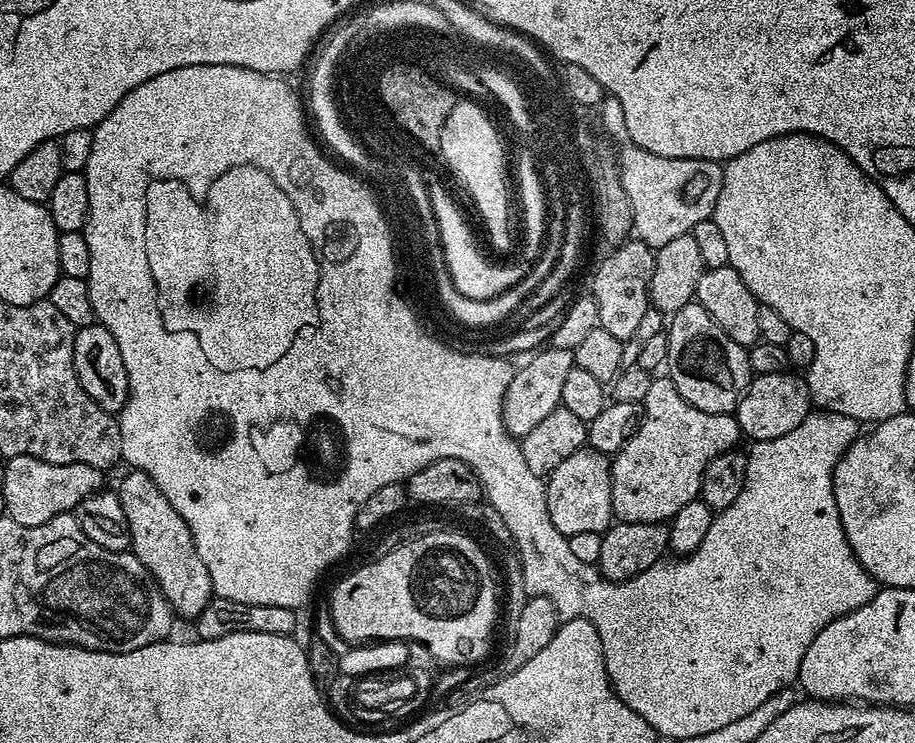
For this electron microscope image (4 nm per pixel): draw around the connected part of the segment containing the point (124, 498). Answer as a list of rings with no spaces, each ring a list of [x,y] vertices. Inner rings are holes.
[[[135,470],[125,473],[120,480],[118,495],[130,526],[130,550],[150,570],[162,594],[170,602],[173,613],[177,617],[195,618],[214,599],[214,593],[210,574],[206,574],[206,565],[202,558],[198,558],[190,526],[186,526],[186,522],[182,522],[182,514],[166,502],[166,494],[154,486],[150,474]]]

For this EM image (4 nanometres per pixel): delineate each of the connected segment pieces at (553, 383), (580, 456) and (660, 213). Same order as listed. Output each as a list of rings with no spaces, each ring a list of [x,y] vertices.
[[[545,346],[541,352],[536,352],[521,368],[517,367],[510,378],[510,386],[506,386],[506,398],[502,402],[502,422],[506,430],[514,438],[522,438],[538,426],[538,422],[543,422],[555,408],[561,407],[562,385],[569,376],[570,370],[574,367],[574,352],[570,348],[553,348]]]
[[[587,446],[574,450],[570,458],[560,463],[558,470],[546,477],[544,489],[550,522],[554,522],[554,526],[558,526],[560,533],[566,537],[583,534],[585,530],[603,534],[613,523],[612,460],[607,452]]]
[[[631,142],[625,145],[618,152],[620,181],[626,190],[626,198],[630,198],[635,239],[655,250],[674,238],[689,235],[698,222],[709,219],[715,213],[718,190],[722,190],[724,177],[723,167],[717,161],[662,158]]]

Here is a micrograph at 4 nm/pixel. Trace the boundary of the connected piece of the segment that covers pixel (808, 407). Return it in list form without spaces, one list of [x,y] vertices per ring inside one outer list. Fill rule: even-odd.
[[[792,370],[775,372],[774,374],[755,375],[748,389],[742,394],[734,413],[740,423],[740,431],[749,441],[782,438],[782,434],[790,434],[794,426],[802,426],[802,422],[813,411],[812,395],[808,389],[807,379],[796,376]]]

